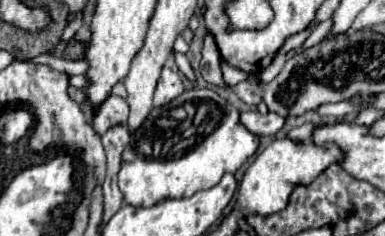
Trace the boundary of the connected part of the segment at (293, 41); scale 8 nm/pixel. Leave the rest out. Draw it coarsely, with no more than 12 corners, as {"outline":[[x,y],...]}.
{"outline":[[310,28],[306,32],[290,36],[282,52],[288,54],[292,48],[298,48],[310,34]]}

